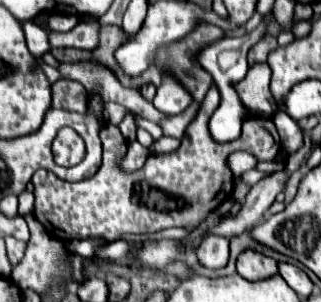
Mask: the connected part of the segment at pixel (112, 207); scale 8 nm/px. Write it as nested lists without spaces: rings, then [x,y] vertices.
[[[213,84],[193,118],[193,124],[187,126],[179,150],[171,154],[149,154],[143,168],[135,172],[125,172],[121,168],[121,158],[126,154],[128,142],[117,126],[105,122],[105,128],[99,130],[102,164],[95,176],[81,182],[65,182],[47,170],[37,170],[33,174],[35,218],[51,236],[65,242],[67,238],[73,240],[87,236],[117,240],[119,234],[157,232],[173,226],[193,230],[209,214],[209,210],[219,206],[219,192],[223,184],[231,184],[231,172],[227,168],[229,154],[243,150],[255,158],[273,160],[281,151],[280,137],[271,118],[248,117],[237,140],[213,142],[209,134],[209,118],[220,100],[219,90]]]

